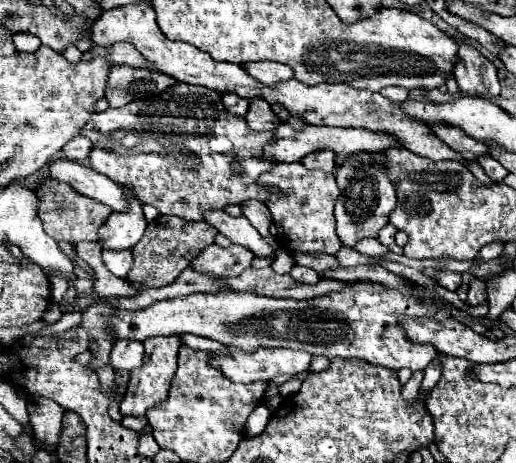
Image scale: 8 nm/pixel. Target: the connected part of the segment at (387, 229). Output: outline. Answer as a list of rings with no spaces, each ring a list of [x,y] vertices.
[[[391,223],[387,224],[383,227],[378,235],[378,240],[385,246],[387,246],[392,252],[402,255],[403,248],[396,245],[395,235],[397,233],[397,229]]]

